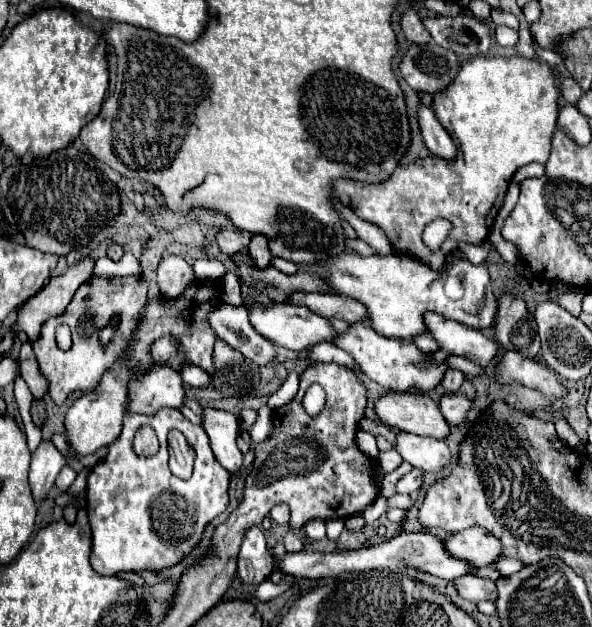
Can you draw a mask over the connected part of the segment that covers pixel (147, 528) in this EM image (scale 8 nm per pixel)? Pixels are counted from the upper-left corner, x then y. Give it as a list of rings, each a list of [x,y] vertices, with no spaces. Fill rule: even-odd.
[[[160,408],[152,416],[126,414],[120,440],[108,446],[108,454],[98,464],[106,464],[106,468],[102,468],[102,474],[90,472],[88,500],[88,520],[94,524],[90,564],[98,574],[160,572],[178,564],[200,544],[206,526],[228,508],[231,474],[218,464],[204,428],[194,426],[176,408]],[[138,418],[142,418],[140,424],[150,424],[160,440],[160,450],[152,458],[138,458],[130,450],[134,422]],[[172,428],[186,436],[186,442],[196,454],[194,470],[188,480],[174,476],[168,468],[166,436]],[[170,492],[188,504],[170,504]]]

